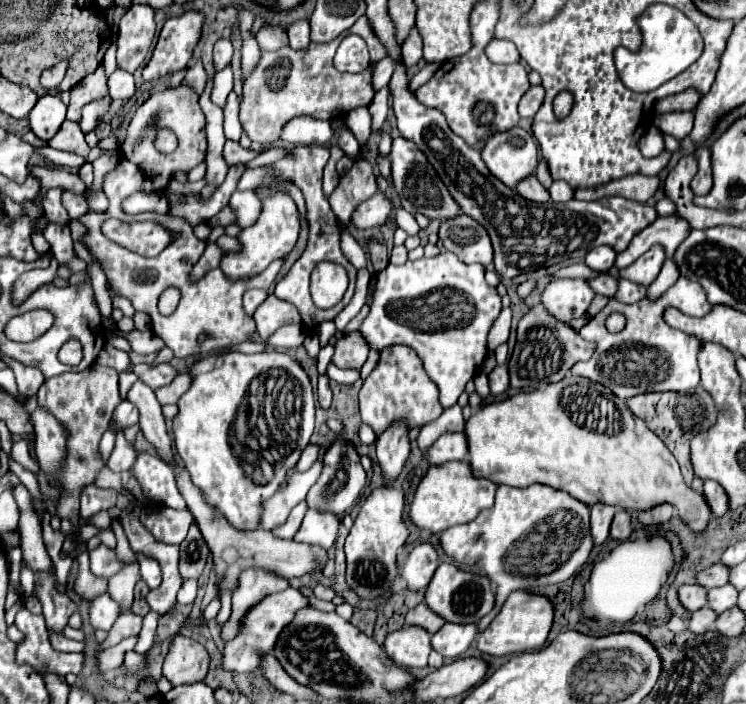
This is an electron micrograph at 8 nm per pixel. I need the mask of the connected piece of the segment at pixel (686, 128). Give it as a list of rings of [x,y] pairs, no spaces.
[[[671,112],[671,114],[665,114],[665,116],[657,116],[655,124],[659,124],[659,128],[665,134],[671,134],[677,140],[681,140],[693,128],[693,112]]]

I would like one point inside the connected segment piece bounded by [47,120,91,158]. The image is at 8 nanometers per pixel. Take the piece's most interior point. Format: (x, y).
(69, 137)

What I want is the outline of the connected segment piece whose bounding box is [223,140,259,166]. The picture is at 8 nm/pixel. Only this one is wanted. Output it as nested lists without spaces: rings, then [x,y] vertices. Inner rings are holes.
[[[227,140],[225,142],[225,152],[223,152],[223,156],[225,156],[225,160],[227,160],[229,166],[231,166],[231,164],[237,164],[237,162],[248,162],[258,155],[259,153],[252,149],[241,148],[241,144],[235,142],[235,140]]]

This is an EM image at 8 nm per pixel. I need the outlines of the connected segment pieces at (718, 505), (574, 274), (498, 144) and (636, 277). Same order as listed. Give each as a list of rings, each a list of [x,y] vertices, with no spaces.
[[[707,480],[705,482],[705,488],[703,488],[703,494],[713,510],[713,516],[723,516],[727,510],[729,510],[729,496],[725,494],[723,486],[713,482],[713,480]]]
[[[583,262],[579,264],[571,264],[571,266],[563,266],[561,270],[557,270],[553,274],[553,278],[591,278],[595,272],[589,270]]]
[[[511,128],[507,132],[493,134],[481,156],[505,186],[517,186],[517,182],[529,178],[537,170],[537,144],[535,138],[523,128]]]
[[[653,246],[647,254],[643,254],[635,264],[631,264],[629,268],[623,268],[619,270],[619,278],[627,278],[639,286],[649,286],[661,266],[663,266],[663,260],[665,260],[665,254],[663,254],[663,248],[661,246]]]

